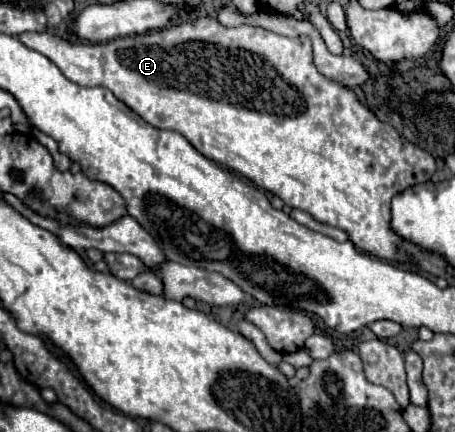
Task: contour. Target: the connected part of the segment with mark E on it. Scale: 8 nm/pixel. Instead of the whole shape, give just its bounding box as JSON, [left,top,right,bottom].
[19,18,435,262]

